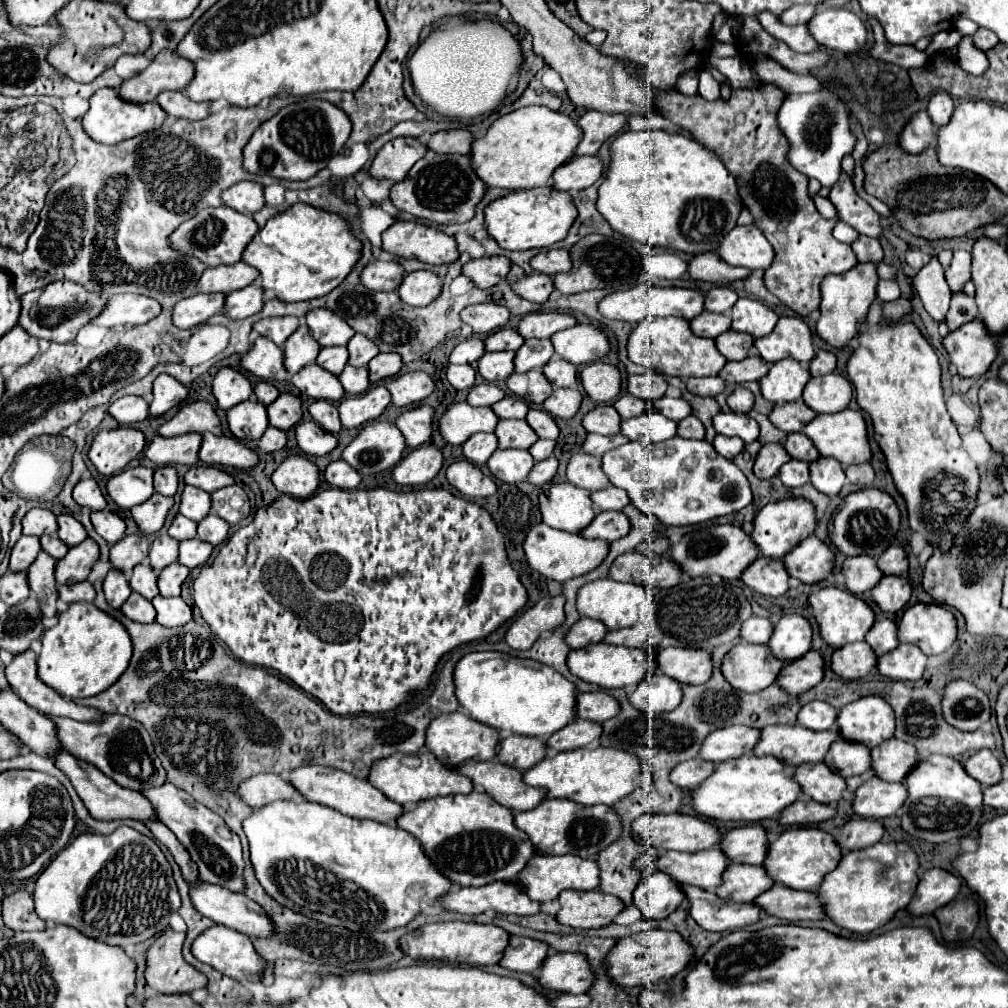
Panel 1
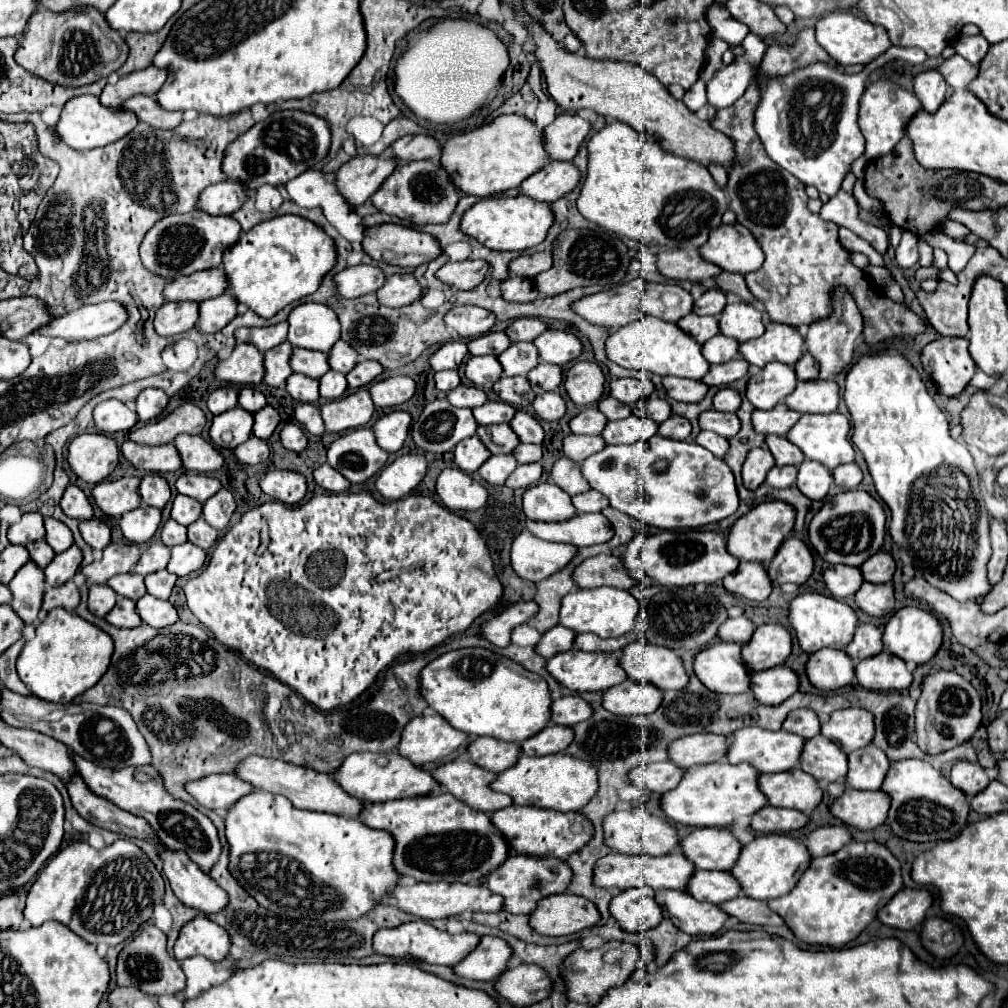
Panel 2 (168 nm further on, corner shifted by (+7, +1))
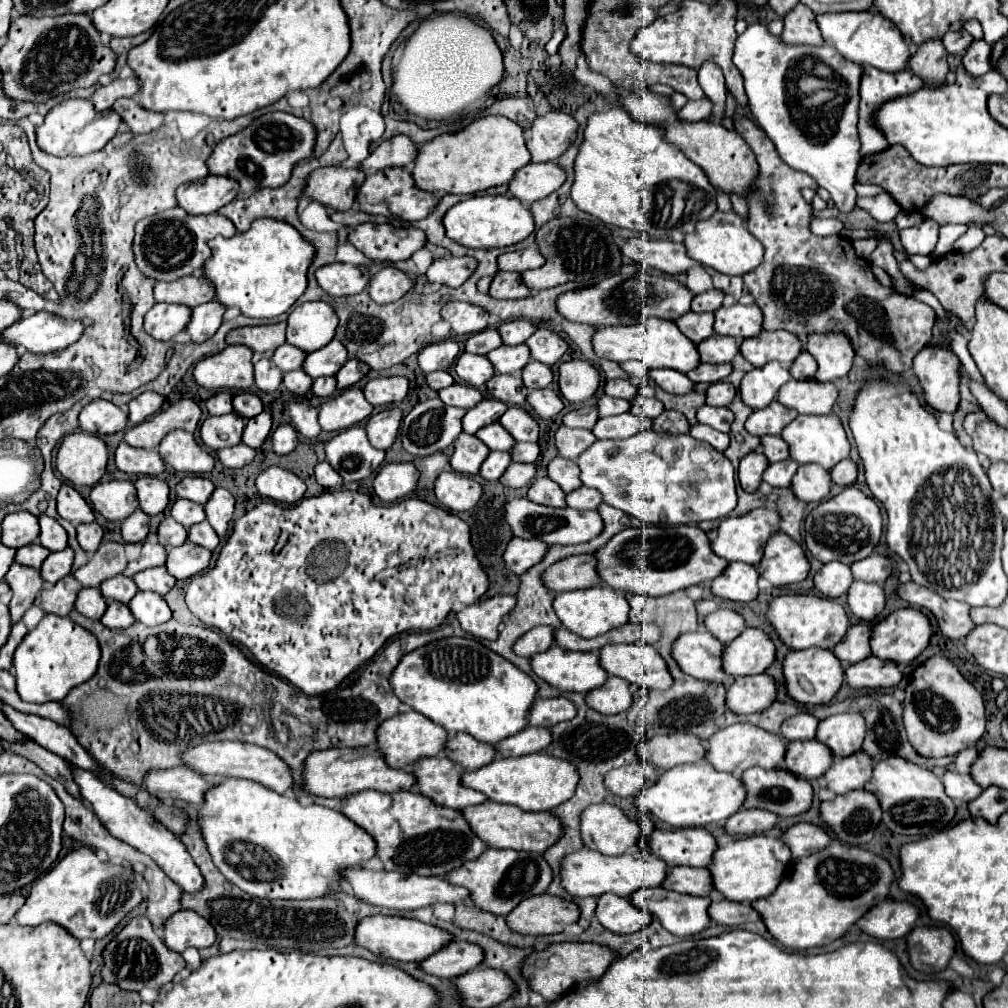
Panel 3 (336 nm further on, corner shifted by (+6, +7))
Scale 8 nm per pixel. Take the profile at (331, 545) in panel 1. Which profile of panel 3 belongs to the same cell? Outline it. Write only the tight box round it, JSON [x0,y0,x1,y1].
[186,490,490,696]

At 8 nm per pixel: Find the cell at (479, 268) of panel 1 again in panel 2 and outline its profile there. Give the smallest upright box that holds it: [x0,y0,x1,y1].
[435,260,489,290]

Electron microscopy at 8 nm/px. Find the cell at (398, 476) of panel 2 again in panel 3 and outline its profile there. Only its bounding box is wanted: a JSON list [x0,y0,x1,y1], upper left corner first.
[374,462,420,502]

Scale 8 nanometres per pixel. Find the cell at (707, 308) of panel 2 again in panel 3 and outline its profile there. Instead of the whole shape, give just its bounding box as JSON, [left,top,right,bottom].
[692,290,724,312]

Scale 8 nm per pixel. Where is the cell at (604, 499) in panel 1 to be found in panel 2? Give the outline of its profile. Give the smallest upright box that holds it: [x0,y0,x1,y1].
[571,490,609,514]

